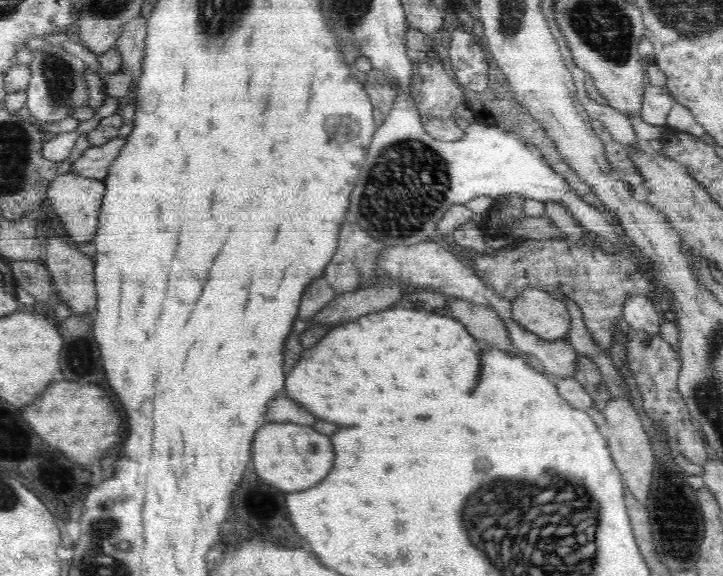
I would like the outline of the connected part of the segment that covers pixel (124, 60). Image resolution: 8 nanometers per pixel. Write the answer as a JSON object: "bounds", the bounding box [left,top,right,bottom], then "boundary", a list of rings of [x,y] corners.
{"bounds":[117,16,147,78],"boundary":[[[142,16],[130,20],[117,40],[117,51],[121,56],[119,72],[124,72],[131,78],[140,78],[142,60],[144,60],[144,46],[147,36],[147,21]]]}

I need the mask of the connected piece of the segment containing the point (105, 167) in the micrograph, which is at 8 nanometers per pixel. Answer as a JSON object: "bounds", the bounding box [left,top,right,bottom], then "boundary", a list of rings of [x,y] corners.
{"bounds":[71,136,126,181],"boundary":[[[118,136],[102,146],[91,146],[73,162],[71,170],[82,176],[103,181],[124,144],[126,137]]]}

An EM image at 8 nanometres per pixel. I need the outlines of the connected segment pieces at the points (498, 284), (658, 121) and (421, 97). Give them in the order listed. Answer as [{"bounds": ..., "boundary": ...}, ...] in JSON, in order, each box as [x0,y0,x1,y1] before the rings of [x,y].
[{"bounds":[472,203,654,348],"boundary":[[[544,203],[545,217],[565,234],[564,239],[525,240],[512,244],[507,250],[502,247],[493,254],[481,253],[472,260],[476,268],[474,271],[488,288],[510,303],[516,301],[528,287],[564,294],[580,307],[586,330],[594,343],[601,348],[610,348],[618,334],[628,296],[641,294],[648,299],[654,298],[653,283],[639,272],[637,265],[624,253],[606,254],[592,241],[582,241],[587,230],[570,216],[561,203]]]},{"bounds":[641,86,676,126],"boundary":[[[646,86],[642,96],[641,118],[654,126],[666,126],[668,114],[676,104],[674,101],[665,86]]]},{"bounds":[410,57,465,120],"boundary":[[[426,57],[423,60],[410,60],[414,74],[412,98],[418,104],[422,117],[448,120],[454,117],[454,110],[465,103],[463,90],[444,71],[442,61]]]}]

